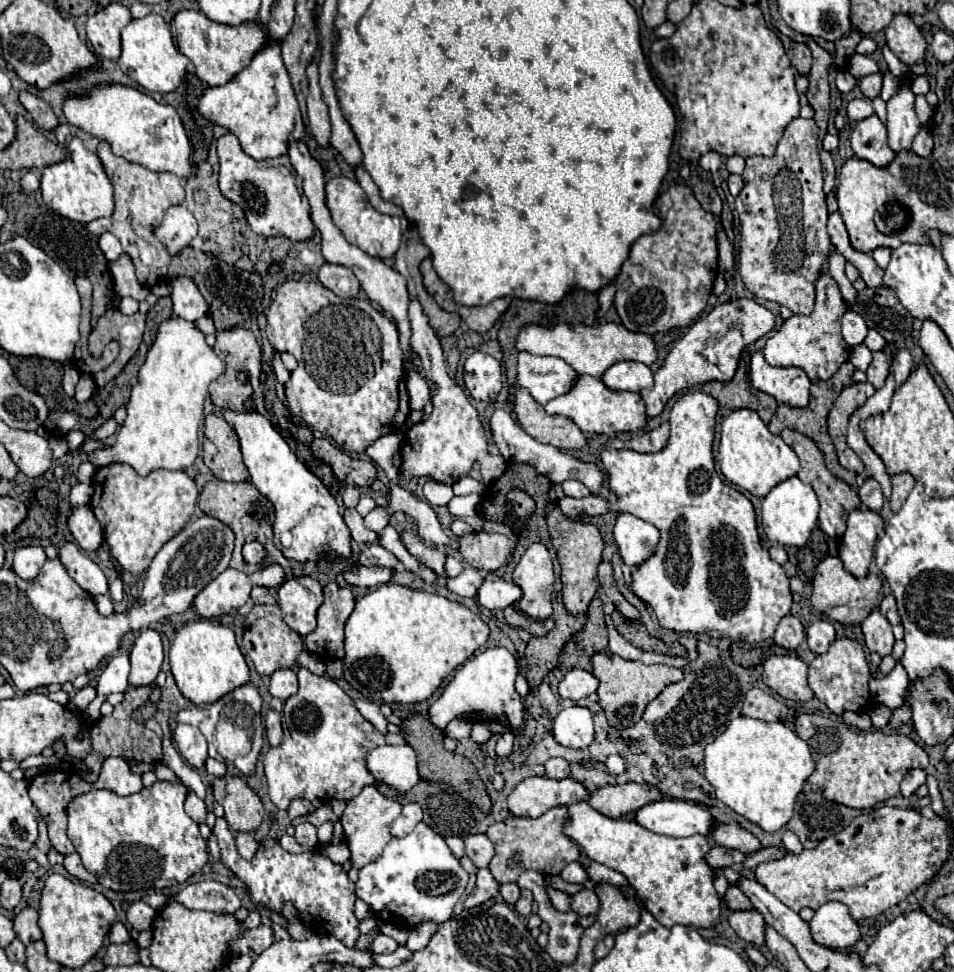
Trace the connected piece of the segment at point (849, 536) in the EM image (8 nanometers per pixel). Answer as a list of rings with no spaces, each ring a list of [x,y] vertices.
[[[861,506],[853,510],[847,518],[847,530],[839,542],[839,558],[847,572],[855,578],[863,578],[869,570],[873,558],[873,548],[877,540],[877,530],[883,526],[883,518]]]

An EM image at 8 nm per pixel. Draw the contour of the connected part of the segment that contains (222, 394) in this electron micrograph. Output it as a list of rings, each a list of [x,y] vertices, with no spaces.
[[[229,328],[219,330],[215,334],[217,342],[213,346],[213,352],[225,362],[225,372],[209,384],[209,394],[215,406],[229,408],[229,410],[243,410],[243,404],[251,394],[255,392],[255,386],[259,384],[259,374],[262,372],[262,353],[255,334],[247,328]]]

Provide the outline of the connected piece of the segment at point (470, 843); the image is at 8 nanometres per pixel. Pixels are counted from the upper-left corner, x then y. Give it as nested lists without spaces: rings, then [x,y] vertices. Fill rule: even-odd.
[[[473,834],[465,838],[465,854],[471,858],[471,862],[477,868],[483,868],[493,858],[493,844],[485,834]]]

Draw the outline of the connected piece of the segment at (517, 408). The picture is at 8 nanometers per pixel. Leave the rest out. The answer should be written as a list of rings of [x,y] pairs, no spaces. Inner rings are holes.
[[[521,386],[515,390],[513,414],[519,426],[541,444],[551,444],[559,450],[579,450],[587,444],[585,434],[575,422],[563,416],[547,416],[543,406],[537,404]]]

